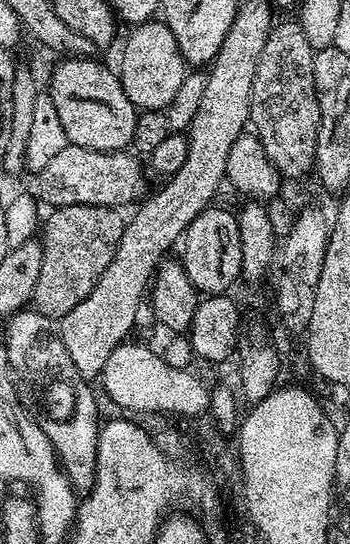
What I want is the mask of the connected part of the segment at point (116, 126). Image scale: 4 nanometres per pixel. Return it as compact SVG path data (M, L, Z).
M63 58L51 72L51 88L49 95L53 98L53 106L57 106L57 114L61 117L61 126L65 126L68 144L85 146L89 150L102 152L122 152L132 143L137 109L125 94L118 75L111 72L95 58Z

